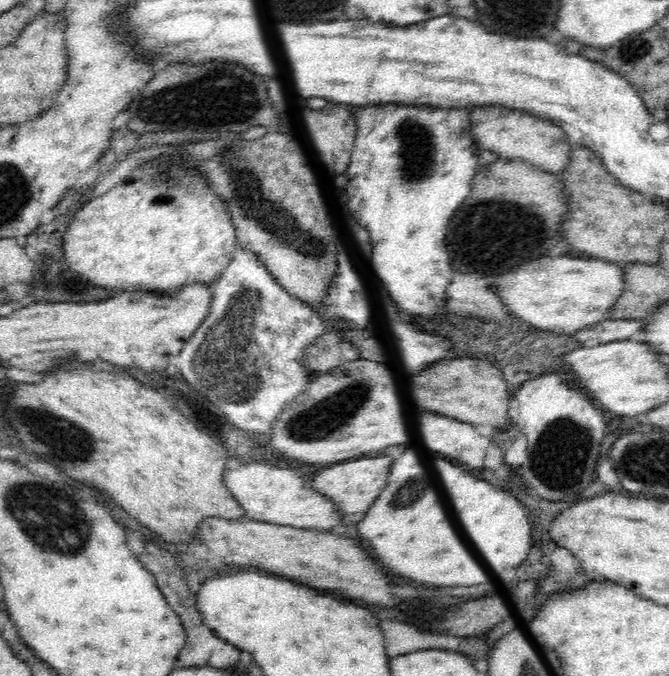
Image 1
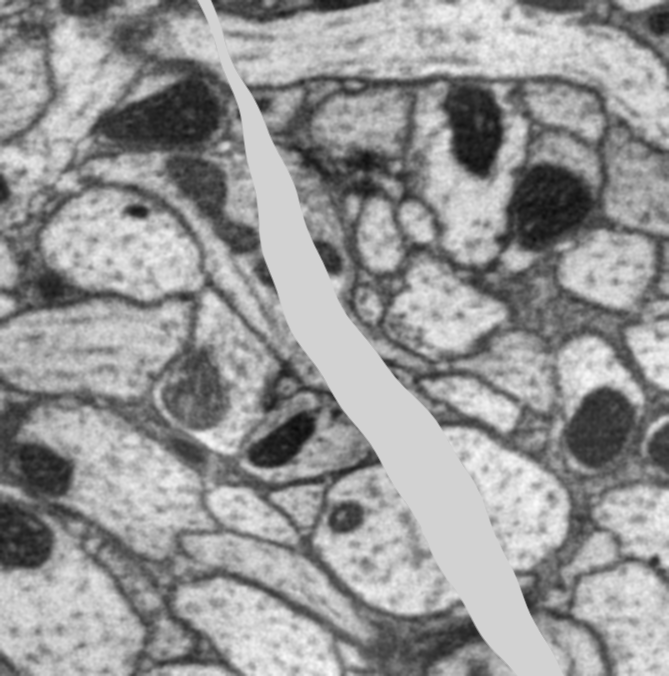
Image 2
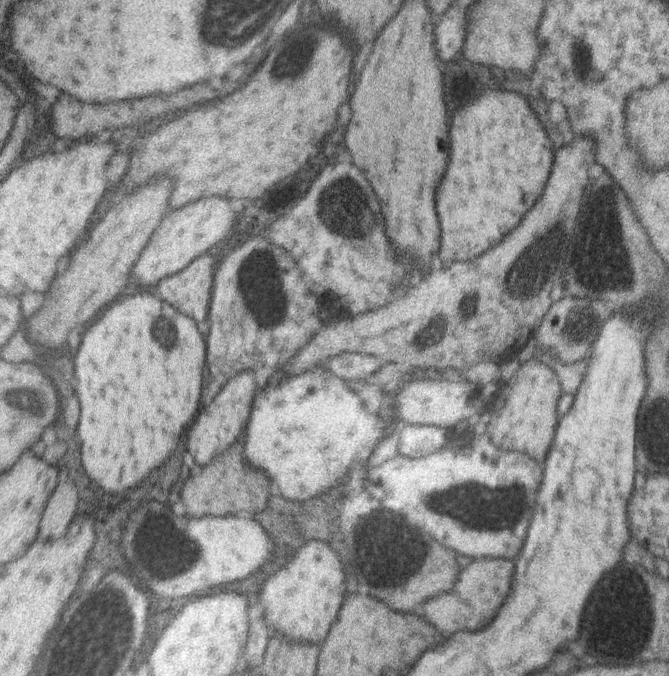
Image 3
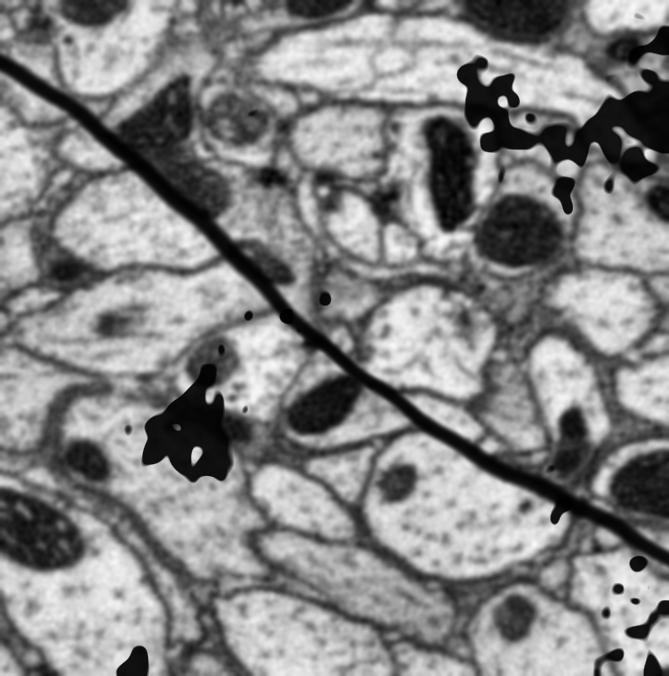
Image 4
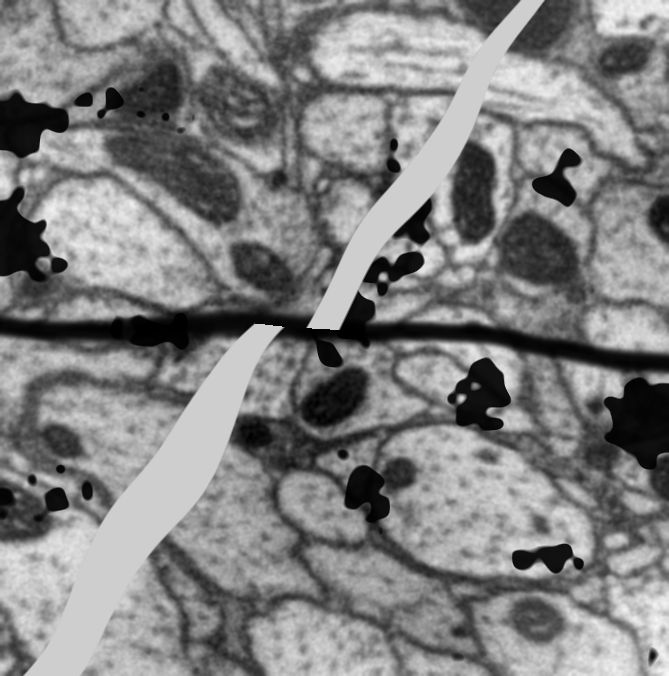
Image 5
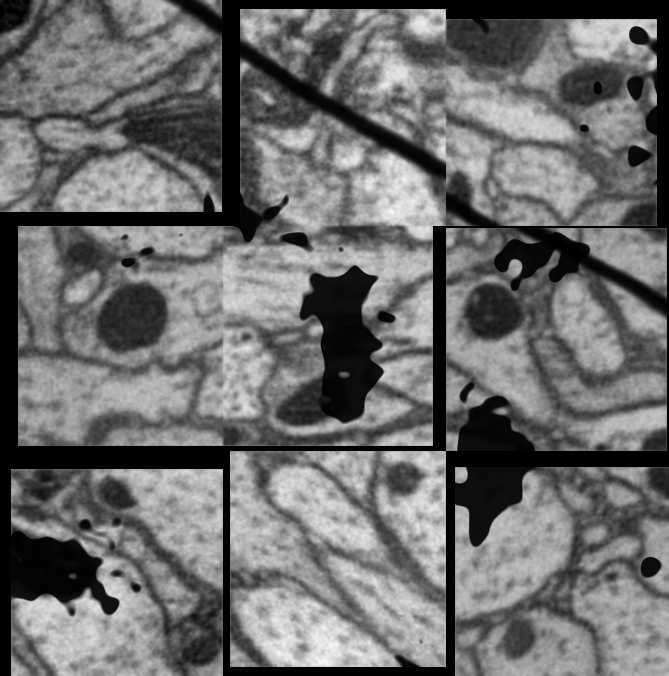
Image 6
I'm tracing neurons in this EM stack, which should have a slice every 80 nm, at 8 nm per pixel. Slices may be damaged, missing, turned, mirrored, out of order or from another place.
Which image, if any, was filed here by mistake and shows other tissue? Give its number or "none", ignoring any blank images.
none

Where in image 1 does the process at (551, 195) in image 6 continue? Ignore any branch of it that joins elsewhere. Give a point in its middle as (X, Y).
(520, 136)

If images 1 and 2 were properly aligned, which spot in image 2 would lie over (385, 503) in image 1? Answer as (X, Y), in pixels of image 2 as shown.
(322, 524)

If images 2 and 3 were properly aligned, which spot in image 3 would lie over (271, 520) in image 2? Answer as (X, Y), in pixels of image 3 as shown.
(176, 250)

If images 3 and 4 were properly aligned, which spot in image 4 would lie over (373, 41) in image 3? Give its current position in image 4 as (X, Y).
(48, 368)

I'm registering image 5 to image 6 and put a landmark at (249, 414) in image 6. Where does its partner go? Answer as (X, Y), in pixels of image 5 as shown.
(285, 413)

